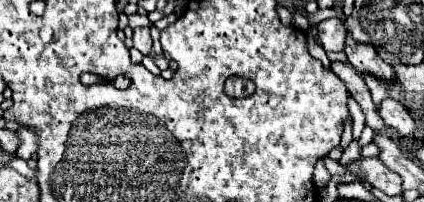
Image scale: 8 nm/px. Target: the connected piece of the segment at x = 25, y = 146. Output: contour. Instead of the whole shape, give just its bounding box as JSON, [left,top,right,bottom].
[16,129,36,161]

